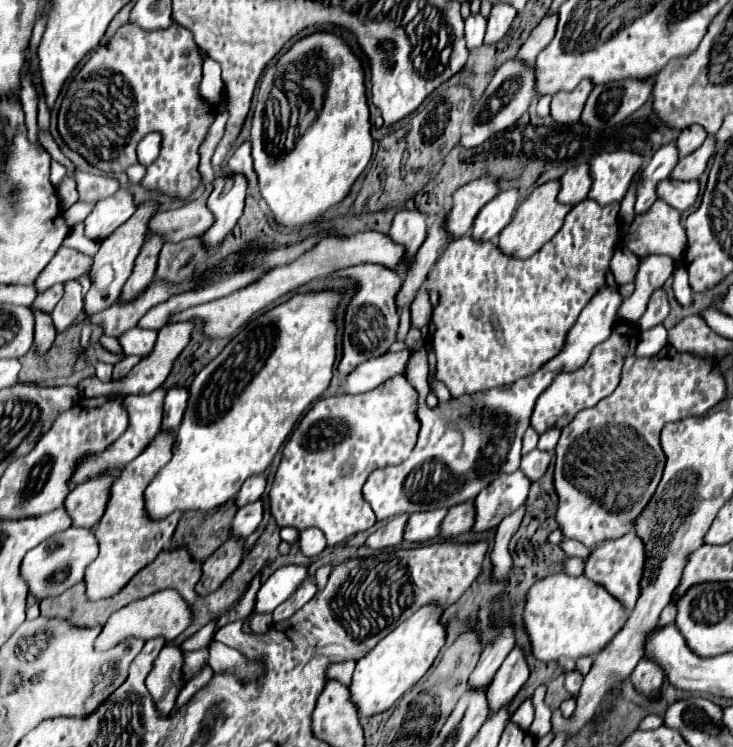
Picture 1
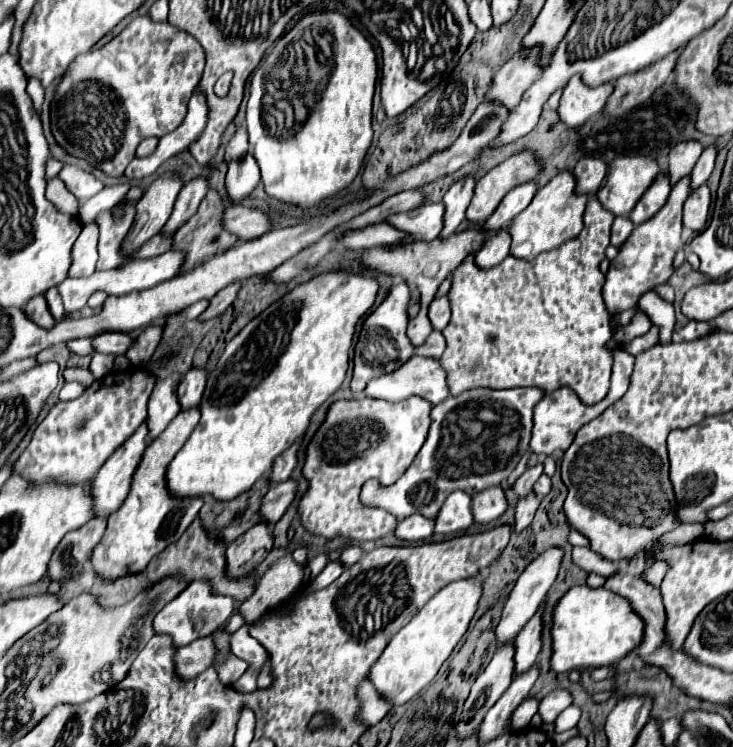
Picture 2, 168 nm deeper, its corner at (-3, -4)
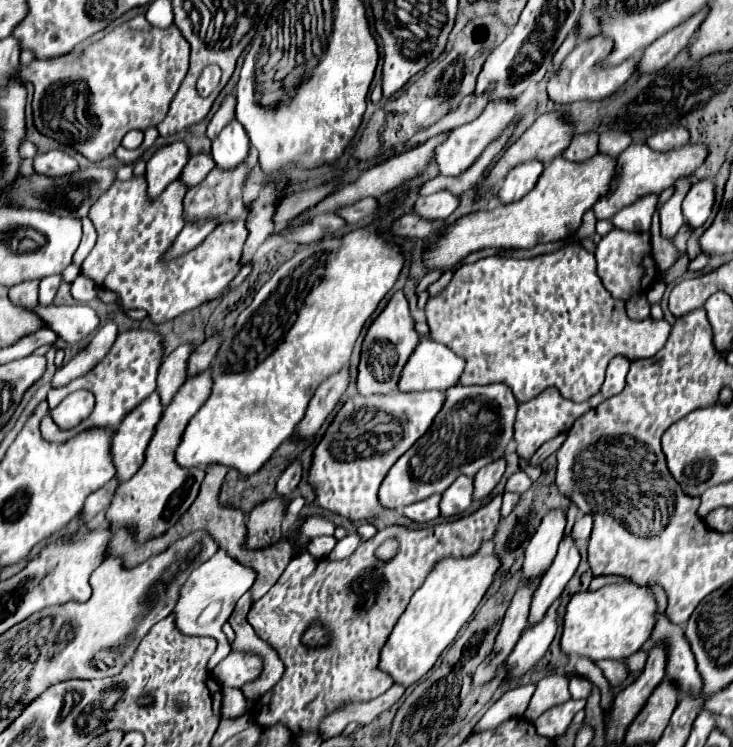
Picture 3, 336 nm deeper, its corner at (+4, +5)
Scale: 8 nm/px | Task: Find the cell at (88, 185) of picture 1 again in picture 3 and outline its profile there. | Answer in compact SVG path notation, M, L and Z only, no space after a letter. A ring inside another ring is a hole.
M50 150L46 154L38 154L32 166L34 166L34 172L44 176L64 176L64 174L76 172L78 162L62 150Z

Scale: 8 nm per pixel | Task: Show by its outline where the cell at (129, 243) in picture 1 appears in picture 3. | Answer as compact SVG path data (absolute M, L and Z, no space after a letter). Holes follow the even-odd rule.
M172 142L154 152L154 156L146 162L146 180L150 198L160 196L160 192L174 180L180 178L182 168L188 162L188 146L186 142Z

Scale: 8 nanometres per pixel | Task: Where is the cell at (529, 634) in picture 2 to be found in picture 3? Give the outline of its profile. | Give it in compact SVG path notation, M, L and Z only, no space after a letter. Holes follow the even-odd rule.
M566 534L558 546L558 554L554 562L550 564L550 568L544 572L540 580L540 588L534 592L532 610L530 610L530 626L536 624L546 614L550 604L562 594L568 580L574 576L578 564L580 564L580 552L572 536Z

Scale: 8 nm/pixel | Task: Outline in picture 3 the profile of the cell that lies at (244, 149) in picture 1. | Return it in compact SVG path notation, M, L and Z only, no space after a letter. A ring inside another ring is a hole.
M232 92L232 94L228 94L228 96L222 100L220 108L216 110L216 114L212 116L212 120L210 120L208 128L206 128L206 136L208 136L210 140L214 140L216 134L220 134L220 130L234 118L234 106L236 106L236 96L234 96L234 92Z

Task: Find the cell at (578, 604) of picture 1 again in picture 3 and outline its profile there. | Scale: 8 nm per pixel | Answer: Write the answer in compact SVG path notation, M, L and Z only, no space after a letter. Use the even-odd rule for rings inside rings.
M632 582L606 584L596 592L578 592L566 606L562 652L566 656L586 656L596 660L624 660L636 654L650 638L656 626L656 598L650 586L638 586Z

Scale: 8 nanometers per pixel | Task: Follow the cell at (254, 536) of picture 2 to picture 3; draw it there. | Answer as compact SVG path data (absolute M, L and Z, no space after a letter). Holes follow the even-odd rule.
M282 496L268 498L248 514L248 548L264 548L280 540L280 526L288 502Z

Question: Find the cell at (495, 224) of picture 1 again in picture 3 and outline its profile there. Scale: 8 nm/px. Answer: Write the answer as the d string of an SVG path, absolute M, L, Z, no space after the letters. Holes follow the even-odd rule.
M530 160L530 162L514 166L508 172L504 186L500 190L500 202L510 204L510 202L526 196L536 186L542 170L544 170L544 164L538 162L538 160Z

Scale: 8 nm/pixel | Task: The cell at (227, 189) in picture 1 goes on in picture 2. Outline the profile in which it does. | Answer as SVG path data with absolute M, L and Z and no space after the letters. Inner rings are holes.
M247 153L239 161L231 161L227 179L225 179L225 189L227 189L229 201L241 203L245 197L251 195L251 191L257 187L259 181L261 181L259 165L251 153Z

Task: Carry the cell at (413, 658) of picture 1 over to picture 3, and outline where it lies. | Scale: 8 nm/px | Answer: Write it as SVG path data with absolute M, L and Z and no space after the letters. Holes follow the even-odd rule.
M474 554L468 558L440 560L426 576L424 584L416 590L406 612L392 630L386 646L382 648L380 668L404 688L418 682L436 664L438 656L456 638L460 628L470 620L476 606L488 592L498 568L500 558L496 554Z

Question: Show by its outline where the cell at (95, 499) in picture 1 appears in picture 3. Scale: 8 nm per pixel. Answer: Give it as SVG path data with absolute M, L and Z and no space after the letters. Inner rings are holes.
M152 392L136 412L130 412L112 440L112 456L116 464L116 478L128 480L144 462L144 452L154 436L164 406L158 392Z

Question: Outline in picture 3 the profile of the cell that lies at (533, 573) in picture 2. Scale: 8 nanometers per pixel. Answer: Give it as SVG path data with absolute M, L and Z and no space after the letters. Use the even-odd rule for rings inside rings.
M554 508L550 510L544 518L542 524L538 526L536 534L530 540L530 546L526 550L526 558L524 558L524 578L522 582L540 578L548 566L552 564L558 544L564 536L564 528L566 528L566 510L564 508Z

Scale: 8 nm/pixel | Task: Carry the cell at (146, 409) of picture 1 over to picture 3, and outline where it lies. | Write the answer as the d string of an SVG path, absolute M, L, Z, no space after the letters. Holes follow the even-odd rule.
M182 344L178 346L172 354L168 354L160 366L158 372L158 388L156 392L162 398L162 404L166 406L174 392L186 382L186 368L188 368L188 356L192 352L192 344Z

